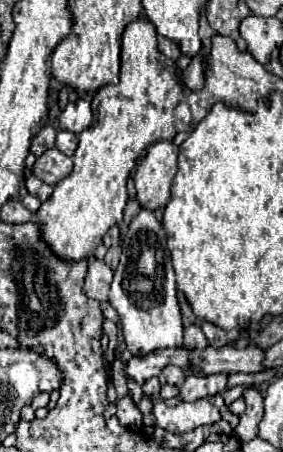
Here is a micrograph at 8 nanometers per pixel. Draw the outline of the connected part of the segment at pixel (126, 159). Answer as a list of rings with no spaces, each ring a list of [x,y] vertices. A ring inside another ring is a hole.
[[[138,19],[130,23],[122,35],[122,67],[120,67],[120,83],[118,85],[106,85],[102,87],[91,102],[94,112],[94,125],[84,129],[78,135],[78,149],[72,155],[74,171],[58,181],[54,185],[54,193],[48,201],[42,203],[42,207],[34,213],[34,221],[40,225],[42,241],[50,247],[50,251],[64,259],[64,261],[82,261],[92,259],[96,247],[102,243],[104,233],[110,229],[110,225],[116,225],[122,221],[122,211],[128,201],[128,177],[130,171],[136,167],[136,161],[142,157],[144,149],[152,141],[160,139],[174,139],[178,131],[192,129],[192,125],[186,125],[182,119],[174,115],[174,109],[182,101],[182,83],[176,71],[166,67],[166,63],[160,63],[158,49],[156,49],[156,31],[154,25],[148,19]]]

